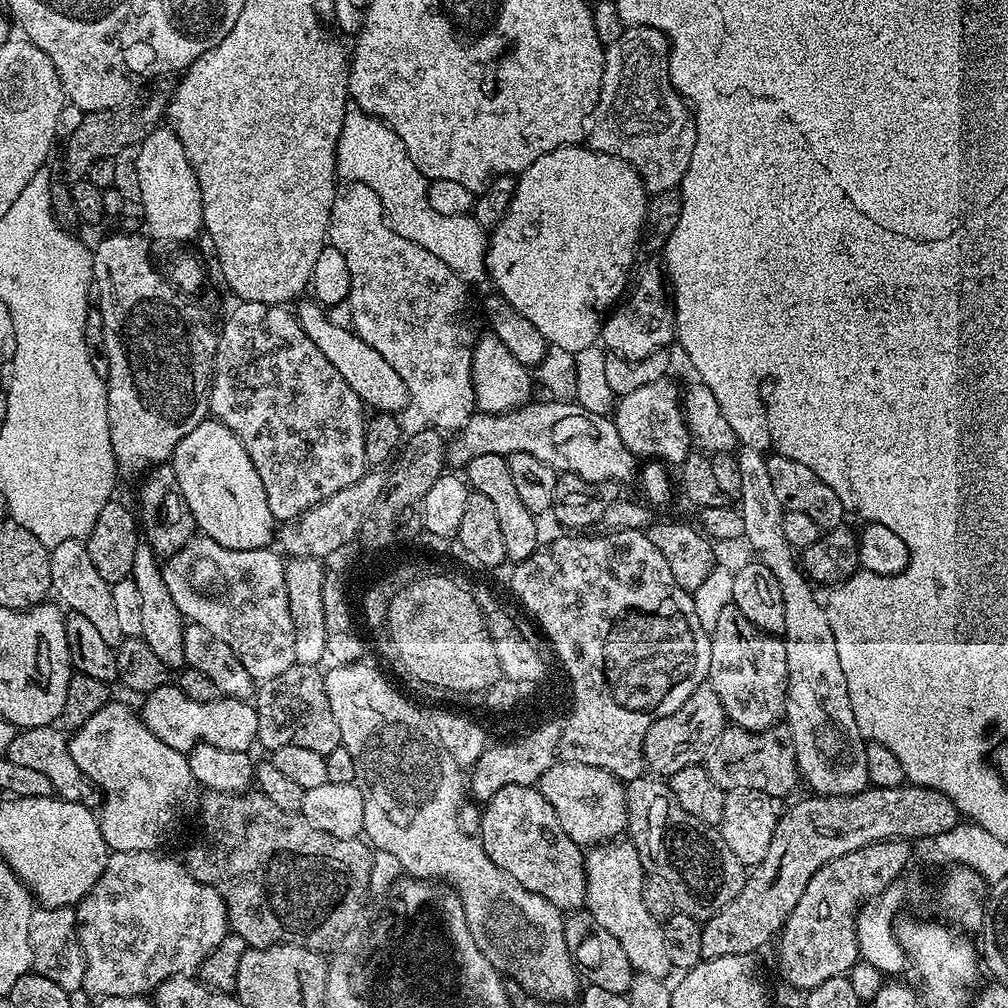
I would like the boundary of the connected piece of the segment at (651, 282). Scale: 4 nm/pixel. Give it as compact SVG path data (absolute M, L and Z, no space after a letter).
M645 267L640 272L641 276L635 277L626 298L621 299L603 321L600 340L613 356L637 360L646 358L646 354L654 354L654 350L659 348L668 348L673 343L674 312L669 304L669 293L666 291L666 276L659 267L652 267Z

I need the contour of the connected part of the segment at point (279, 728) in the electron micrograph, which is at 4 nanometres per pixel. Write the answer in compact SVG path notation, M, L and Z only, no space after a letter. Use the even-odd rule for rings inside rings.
M294 663L290 670L263 681L254 693L254 703L258 714L256 739L265 753L282 750L282 746L298 746L328 756L341 748L338 721L330 710L330 698L326 698L324 672L317 665Z

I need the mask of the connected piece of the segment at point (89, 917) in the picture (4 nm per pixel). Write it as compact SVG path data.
M112 852L94 886L76 909L76 937L84 955L84 987L89 997L148 996L175 976L195 977L202 962L230 935L222 894L188 873L187 867L156 852Z

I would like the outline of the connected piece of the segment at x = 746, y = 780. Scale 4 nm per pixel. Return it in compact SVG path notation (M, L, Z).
M735 726L725 727L703 757L704 769L725 792L758 790L773 798L784 796L798 784L798 769L794 742L787 727L773 726L761 732L751 732Z

